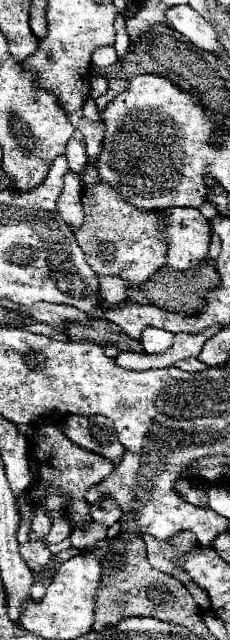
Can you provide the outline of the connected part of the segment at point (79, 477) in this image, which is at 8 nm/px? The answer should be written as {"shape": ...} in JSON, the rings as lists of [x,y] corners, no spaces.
{"shape":[[[50,424],[47,425],[46,429],[49,433],[45,433],[45,429],[37,431],[37,443],[31,445],[33,481],[31,481],[31,487],[29,487],[29,497],[31,497],[33,509],[35,509],[35,517],[33,517],[31,533],[29,533],[31,541],[41,541],[51,529],[47,511],[41,507],[43,501],[45,501],[45,489],[47,487],[57,487],[57,489],[67,493],[67,497],[69,497],[69,507],[67,507],[69,517],[71,517],[71,523],[77,527],[77,525],[83,525],[85,521],[91,519],[89,517],[89,503],[85,501],[85,491],[91,485],[103,481],[113,471],[111,461],[105,461],[105,457],[97,457],[97,453],[89,453],[89,449],[81,449],[79,445],[73,445],[63,435],[59,425]]]}

